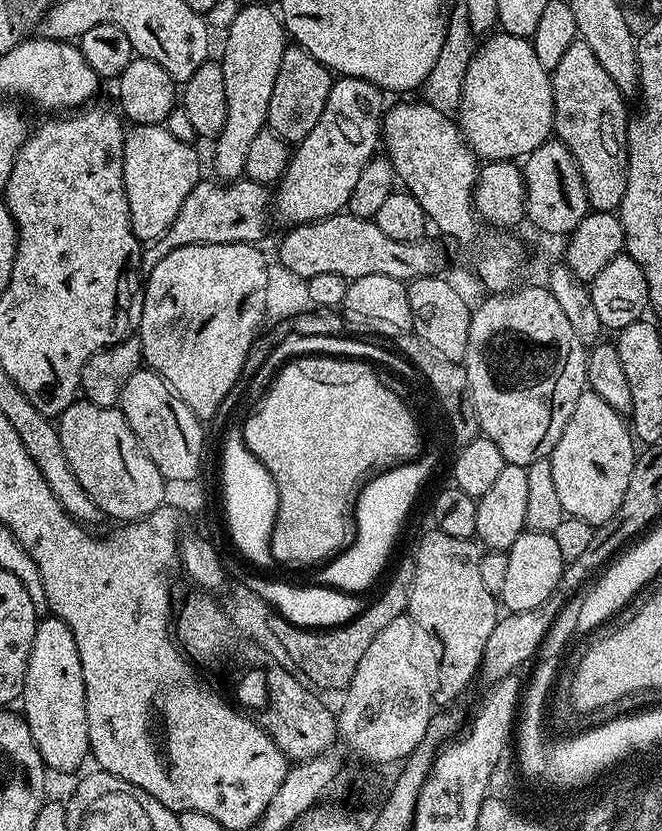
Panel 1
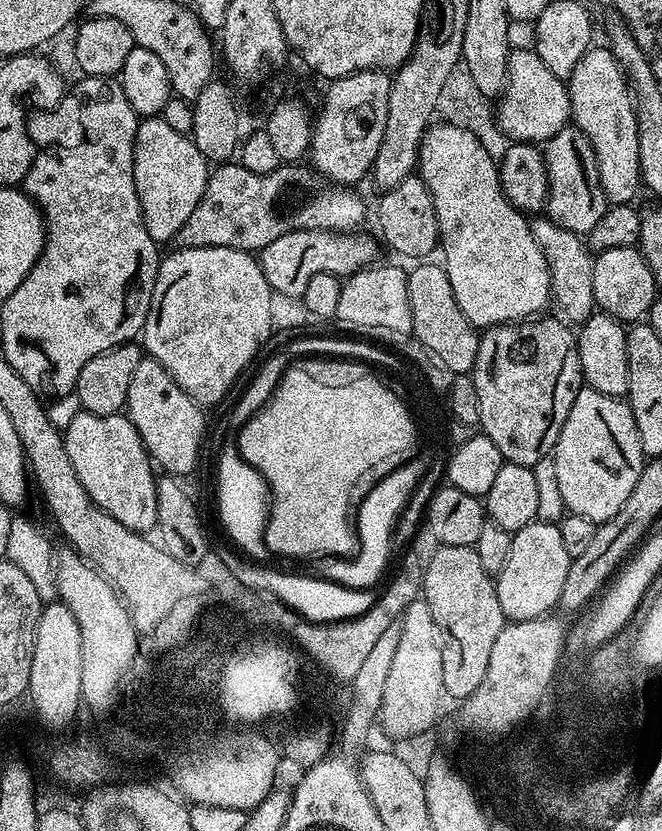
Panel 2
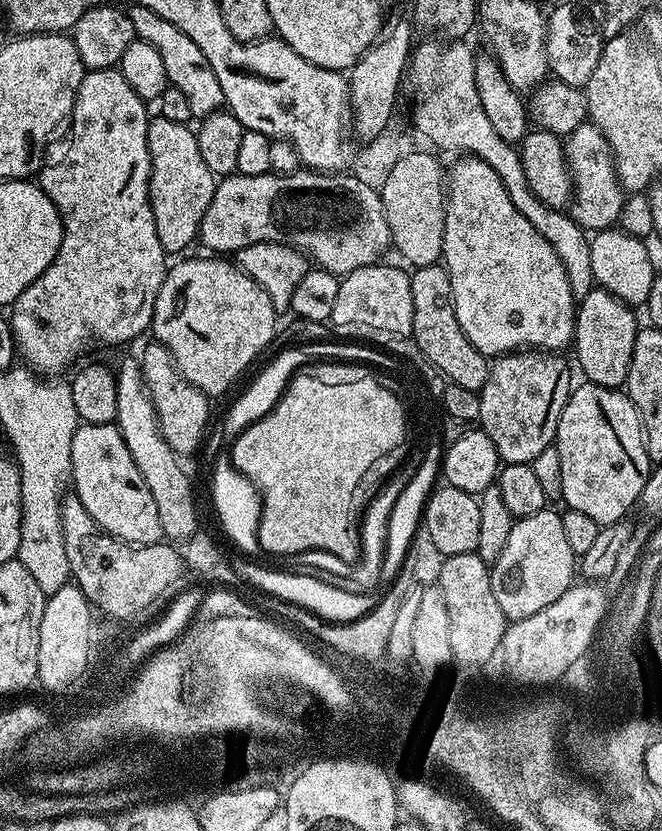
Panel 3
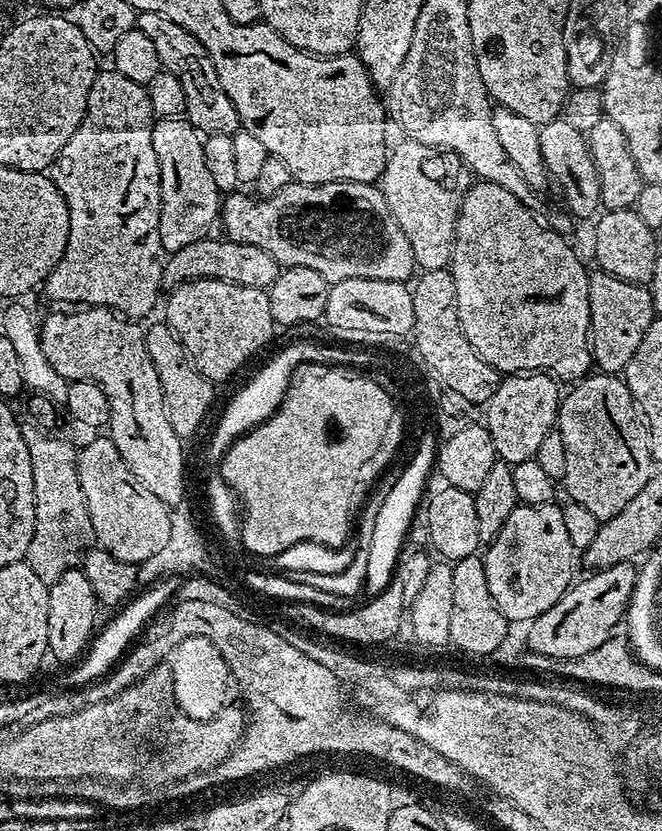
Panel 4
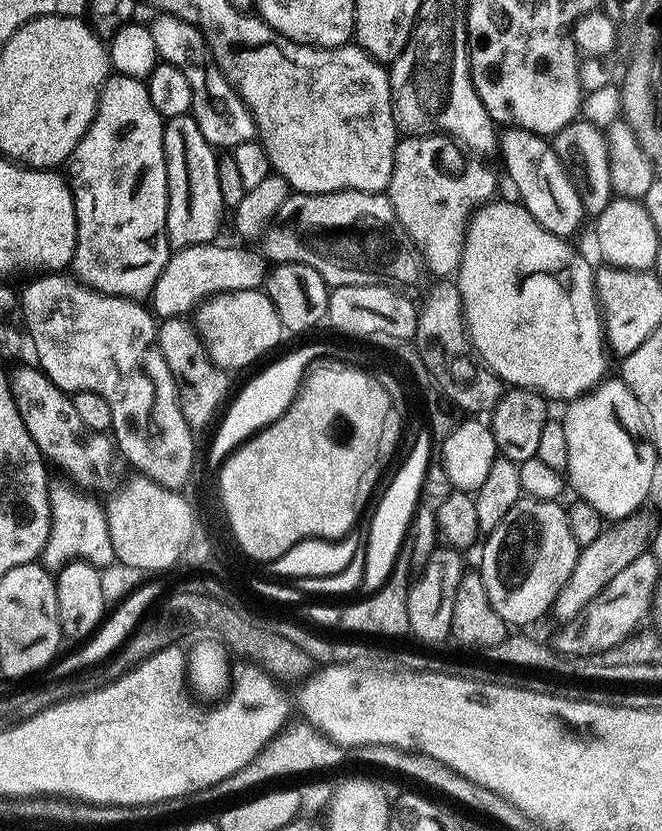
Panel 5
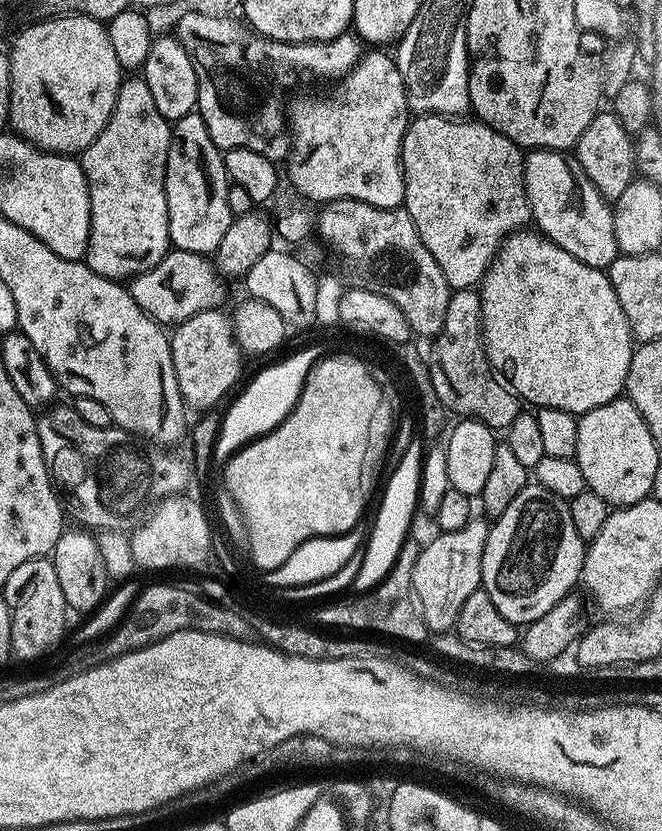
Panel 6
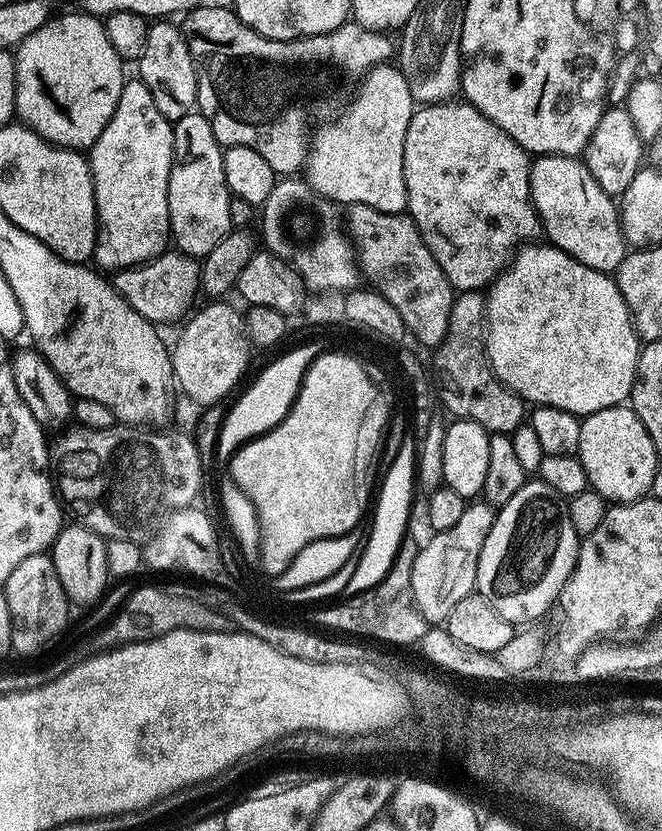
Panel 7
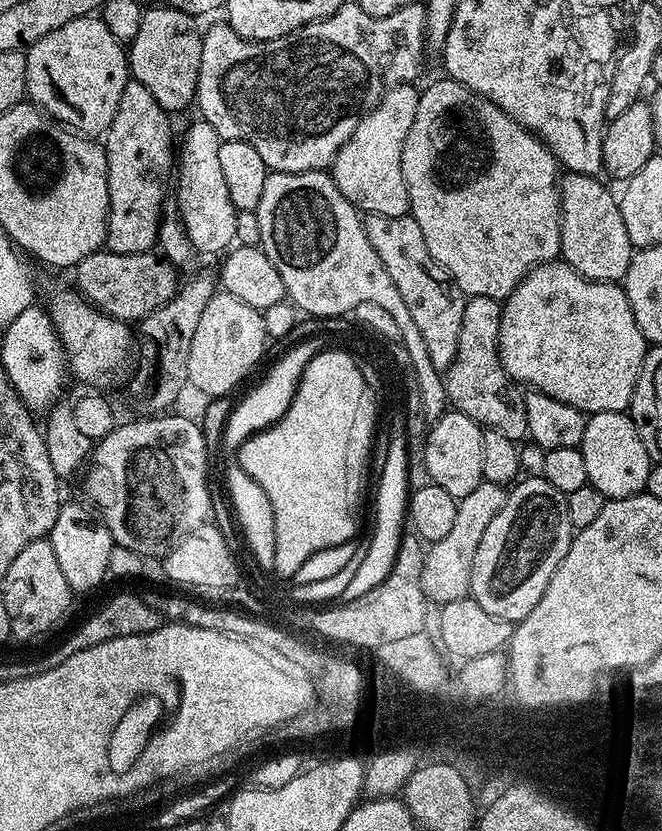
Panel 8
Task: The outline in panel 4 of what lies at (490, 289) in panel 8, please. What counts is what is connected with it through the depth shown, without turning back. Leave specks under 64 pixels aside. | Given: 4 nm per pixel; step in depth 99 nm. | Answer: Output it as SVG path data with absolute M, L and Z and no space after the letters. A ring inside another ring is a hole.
M404 138L401 141L397 148L395 145L389 151L378 181L380 193L394 222L398 222L402 234L406 234L410 250L414 250L417 269L429 272L448 268L452 262L458 214L474 177L458 154L426 146L417 140Z

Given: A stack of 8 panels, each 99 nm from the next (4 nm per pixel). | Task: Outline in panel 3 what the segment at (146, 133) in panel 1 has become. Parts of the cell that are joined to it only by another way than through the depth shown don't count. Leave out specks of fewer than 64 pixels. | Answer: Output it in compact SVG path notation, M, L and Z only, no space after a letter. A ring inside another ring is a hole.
M153 115L148 122L148 149L150 150L150 206L154 210L154 226L158 230L158 242L162 242L165 253L180 252L200 235L202 214L214 198L218 183L210 166L202 159L198 150L198 138L188 124L170 122L170 118Z

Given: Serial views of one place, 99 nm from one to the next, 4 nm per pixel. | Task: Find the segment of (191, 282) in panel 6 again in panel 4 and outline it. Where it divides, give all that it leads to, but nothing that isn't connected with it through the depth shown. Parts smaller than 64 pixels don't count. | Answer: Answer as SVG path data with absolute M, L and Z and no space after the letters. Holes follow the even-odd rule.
M227 238L212 239L190 242L190 246L182 246L182 250L167 257L164 265L164 284L169 289L177 288L185 280L225 280L238 286L254 286L265 290L272 287L278 275L278 265L273 256L266 254L266 250Z

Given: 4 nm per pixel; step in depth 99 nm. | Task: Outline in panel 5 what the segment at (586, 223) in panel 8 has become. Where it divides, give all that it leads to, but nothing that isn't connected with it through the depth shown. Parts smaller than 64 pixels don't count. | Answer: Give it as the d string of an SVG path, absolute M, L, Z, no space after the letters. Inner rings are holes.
M508 128L498 136L498 157L504 163L512 184L516 187L515 195L524 209L536 219L550 234L572 238L572 235L586 221L584 203L578 194L575 182L569 178L564 163L552 149L545 137L533 132L523 132L520 128Z

